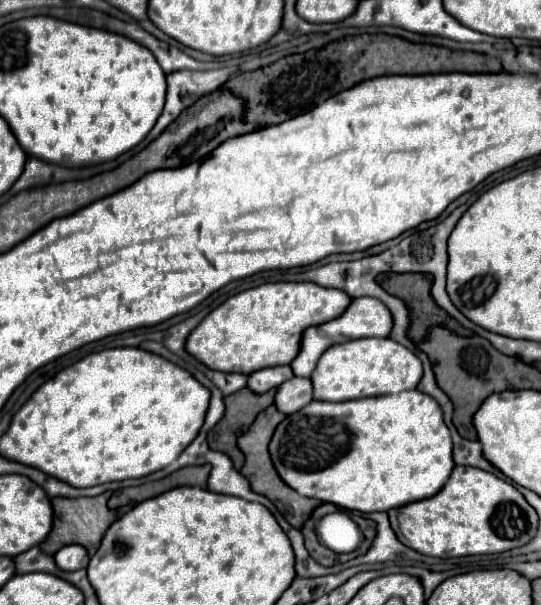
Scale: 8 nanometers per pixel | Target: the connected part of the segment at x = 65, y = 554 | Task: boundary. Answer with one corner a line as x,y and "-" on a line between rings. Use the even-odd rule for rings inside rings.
66,545
54,555
54,561
62,571
78,571
88,565
88,555
80,545

